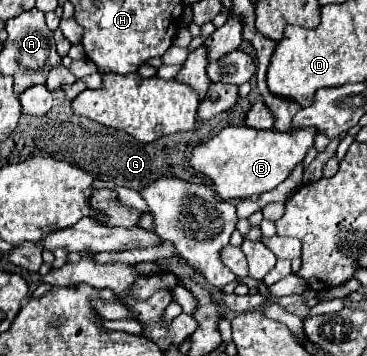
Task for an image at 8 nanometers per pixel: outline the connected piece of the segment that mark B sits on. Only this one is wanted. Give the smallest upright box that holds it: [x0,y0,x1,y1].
[189,127,317,199]

